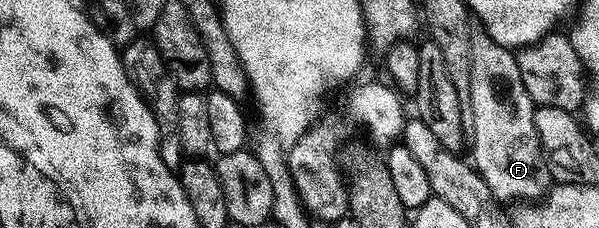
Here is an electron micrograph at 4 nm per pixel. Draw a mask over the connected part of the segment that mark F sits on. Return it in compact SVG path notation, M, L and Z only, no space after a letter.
M480 33L473 38L472 41L472 68L470 69L470 101L467 106L470 108L470 151L472 147L472 155L470 154L470 162L476 168L478 174L486 181L486 185L490 189L493 199L497 201L505 201L504 199L516 199L514 201L536 201L548 194L553 186L554 180L548 161L544 157L544 148L538 137L538 129L534 125L534 117L536 116L537 106L533 103L530 93L526 93L526 85L522 83L522 73L518 69L518 61L515 54L509 48L495 43L491 36L487 33Z

